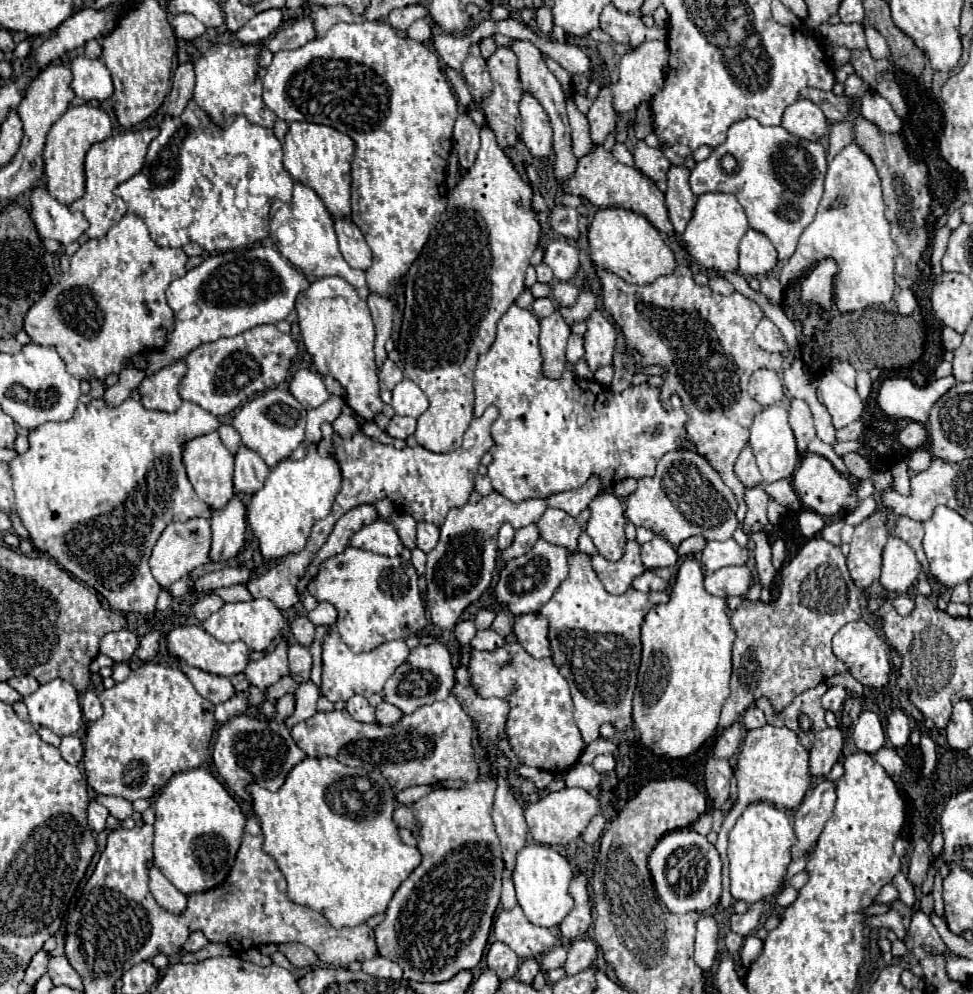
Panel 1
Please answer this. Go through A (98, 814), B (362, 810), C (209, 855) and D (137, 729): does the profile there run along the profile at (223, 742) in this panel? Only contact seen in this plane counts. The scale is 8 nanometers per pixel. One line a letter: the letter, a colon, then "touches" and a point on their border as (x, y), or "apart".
A: apart
B: touches (268, 789)
C: touches (228, 788)
D: touches (212, 741)

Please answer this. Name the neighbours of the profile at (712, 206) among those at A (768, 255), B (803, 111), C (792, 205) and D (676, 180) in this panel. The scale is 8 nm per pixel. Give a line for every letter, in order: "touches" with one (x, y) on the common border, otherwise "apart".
A: touches (738, 248)
B: apart
C: touches (735, 197)
D: touches (691, 216)

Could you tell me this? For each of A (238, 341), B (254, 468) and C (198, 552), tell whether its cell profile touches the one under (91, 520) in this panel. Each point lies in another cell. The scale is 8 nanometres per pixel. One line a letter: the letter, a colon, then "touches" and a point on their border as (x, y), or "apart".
A: touches (201, 407)
B: apart
C: touches (157, 540)

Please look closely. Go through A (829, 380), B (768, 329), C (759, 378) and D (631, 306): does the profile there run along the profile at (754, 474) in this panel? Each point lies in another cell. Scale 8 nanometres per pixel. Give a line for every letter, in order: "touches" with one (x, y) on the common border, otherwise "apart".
A: apart
B: apart
C: apart
D: touches (733, 468)

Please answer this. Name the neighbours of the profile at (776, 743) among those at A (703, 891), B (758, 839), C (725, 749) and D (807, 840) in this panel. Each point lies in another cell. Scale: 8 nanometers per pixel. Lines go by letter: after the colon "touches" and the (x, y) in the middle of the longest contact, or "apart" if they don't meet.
A: touches (718, 854)
B: touches (741, 814)
C: touches (740, 744)
D: touches (804, 797)

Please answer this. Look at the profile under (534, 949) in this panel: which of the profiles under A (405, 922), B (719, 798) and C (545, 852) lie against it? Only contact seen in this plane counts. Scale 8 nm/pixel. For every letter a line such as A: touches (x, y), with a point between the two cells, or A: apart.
A: touches (494, 919)
B: apart
C: touches (531, 921)

